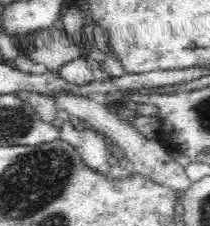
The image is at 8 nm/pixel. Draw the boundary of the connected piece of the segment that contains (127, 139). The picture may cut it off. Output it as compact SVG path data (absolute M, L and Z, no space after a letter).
M64 90L59 94L51 94L51 97L55 99L55 105L57 105L58 110L66 110L70 117L83 120L87 127L101 133L110 142L111 146L119 147L124 152L127 160L129 160L130 172L140 174L143 178L148 178L155 184L162 184L172 188L176 192L187 190L192 184L187 175L185 175L185 168L175 161L175 154L155 138L149 139L129 123L121 121L117 117L114 106L107 107L88 97L77 96L70 92L64 92Z

